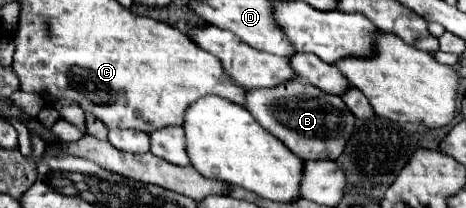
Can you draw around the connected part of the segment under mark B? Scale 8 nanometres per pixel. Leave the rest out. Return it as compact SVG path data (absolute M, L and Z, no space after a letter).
M290 81L280 87L270 89L252 89L246 93L246 109L252 117L274 137L284 141L304 161L320 161L330 159L336 161L342 151L344 143L352 137L356 117L338 95L328 95L318 87L312 87L302 81Z

